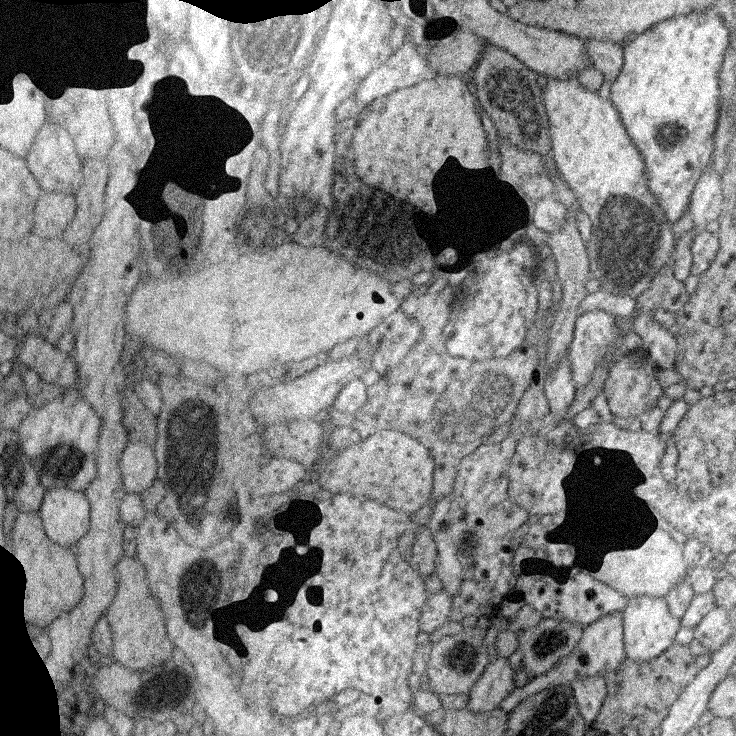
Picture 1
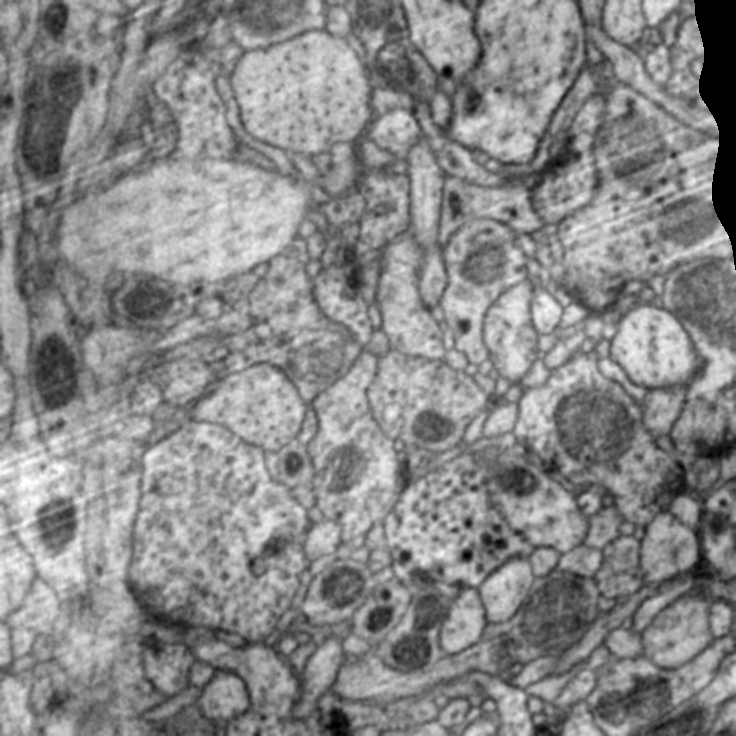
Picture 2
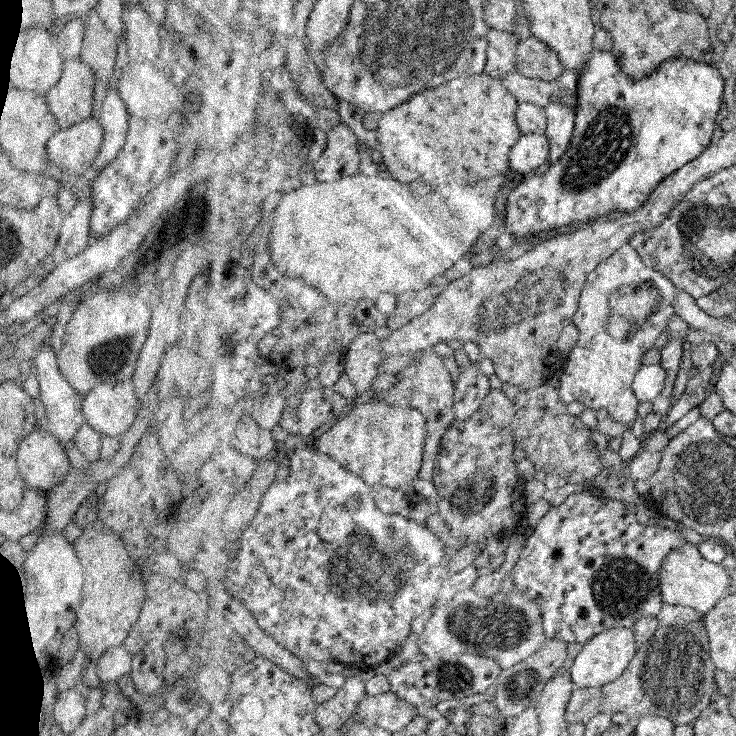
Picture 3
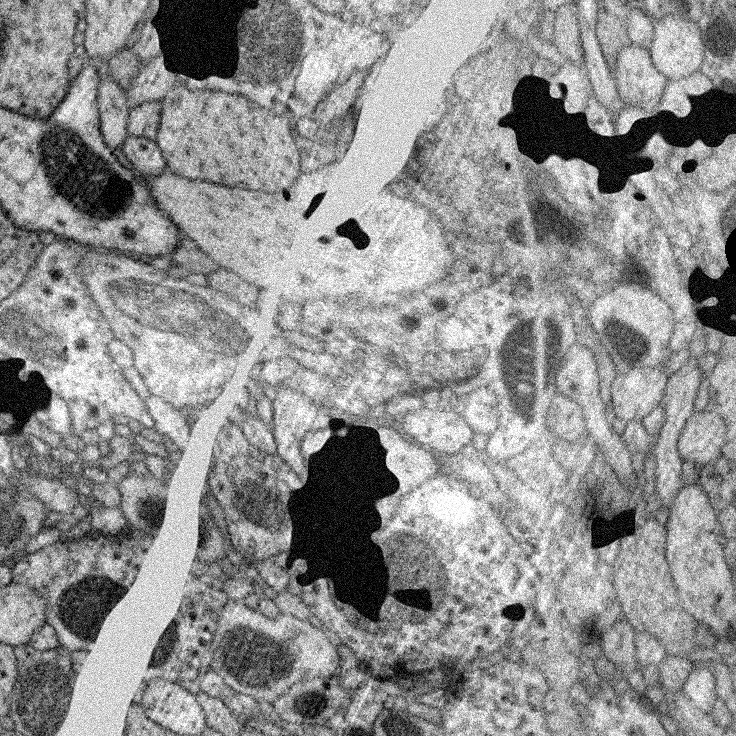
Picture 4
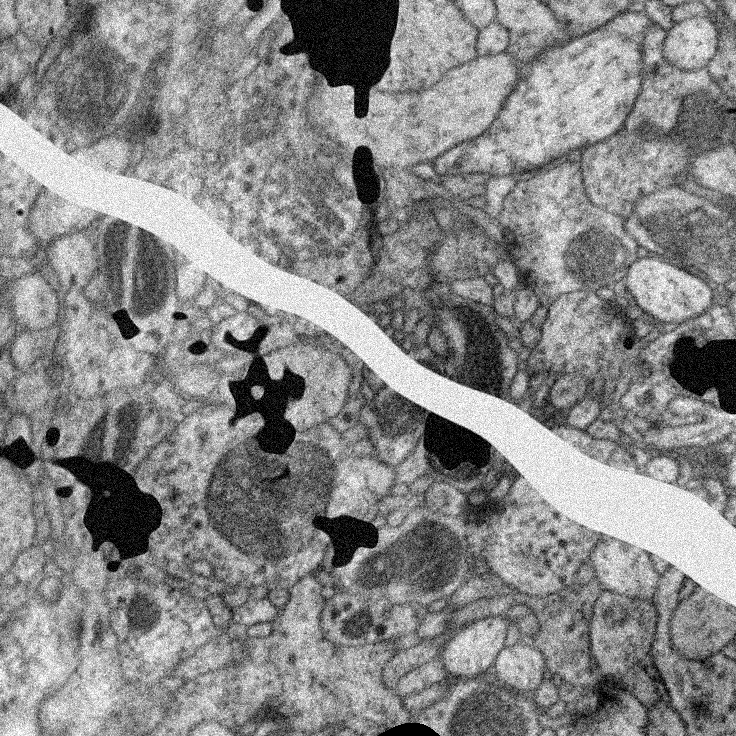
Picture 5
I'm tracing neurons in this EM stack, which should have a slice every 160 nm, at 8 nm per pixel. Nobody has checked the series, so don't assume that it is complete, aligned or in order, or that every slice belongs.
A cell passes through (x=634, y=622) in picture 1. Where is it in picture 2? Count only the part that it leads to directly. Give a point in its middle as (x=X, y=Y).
(x=505, y=589)

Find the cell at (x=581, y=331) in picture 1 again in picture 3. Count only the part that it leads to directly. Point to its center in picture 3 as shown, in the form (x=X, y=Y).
(x=599, y=371)

